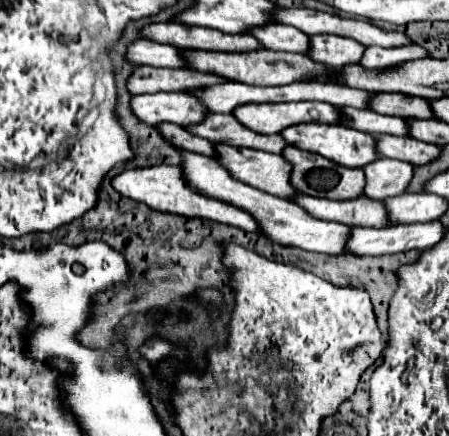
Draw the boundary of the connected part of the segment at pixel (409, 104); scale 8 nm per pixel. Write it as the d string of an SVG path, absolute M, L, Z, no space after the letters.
M377 93L371 105L373 111L405 119L433 119L431 101L403 93Z

